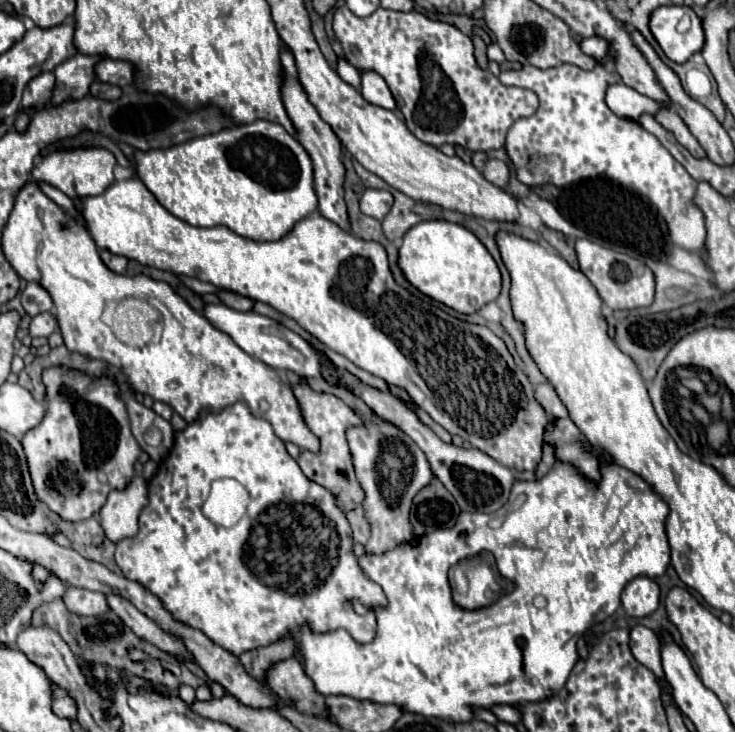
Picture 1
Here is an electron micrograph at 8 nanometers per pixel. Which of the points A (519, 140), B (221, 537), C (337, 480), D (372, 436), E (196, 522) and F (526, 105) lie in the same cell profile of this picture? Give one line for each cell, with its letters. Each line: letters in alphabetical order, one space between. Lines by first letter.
A
B E
C
D
F

